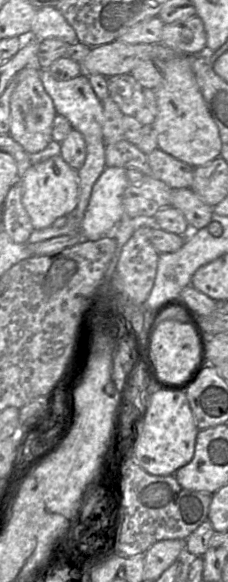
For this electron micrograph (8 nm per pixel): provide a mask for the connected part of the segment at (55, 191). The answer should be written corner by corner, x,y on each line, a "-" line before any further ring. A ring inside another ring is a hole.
61,155
31,165
20,181
23,186
22,203
35,230
52,226
59,217
73,213
78,204
78,170
71,168

